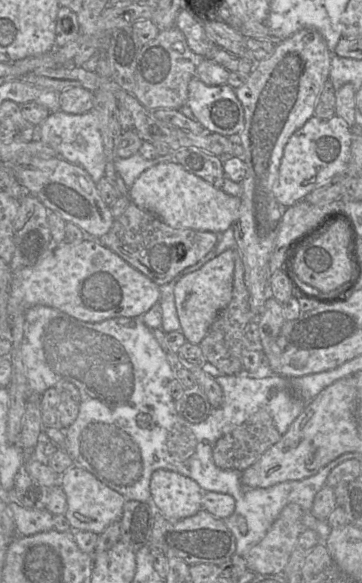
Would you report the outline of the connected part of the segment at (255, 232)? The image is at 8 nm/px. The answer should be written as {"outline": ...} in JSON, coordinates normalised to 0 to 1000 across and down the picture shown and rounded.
{"outline":[[[834,50],[762,77],[749,98],[707,105],[682,139],[649,153],[674,187],[674,216],[655,238],[671,256],[660,271],[677,283],[677,302],[663,312],[660,370],[641,393],[674,453],[691,527],[704,537],[721,539],[735,513],[749,509],[743,448],[785,358],[757,338],[754,319],[785,254],[801,235],[865,201],[876,170],[909,134],[914,98],[917,89],[876,53]]]}

